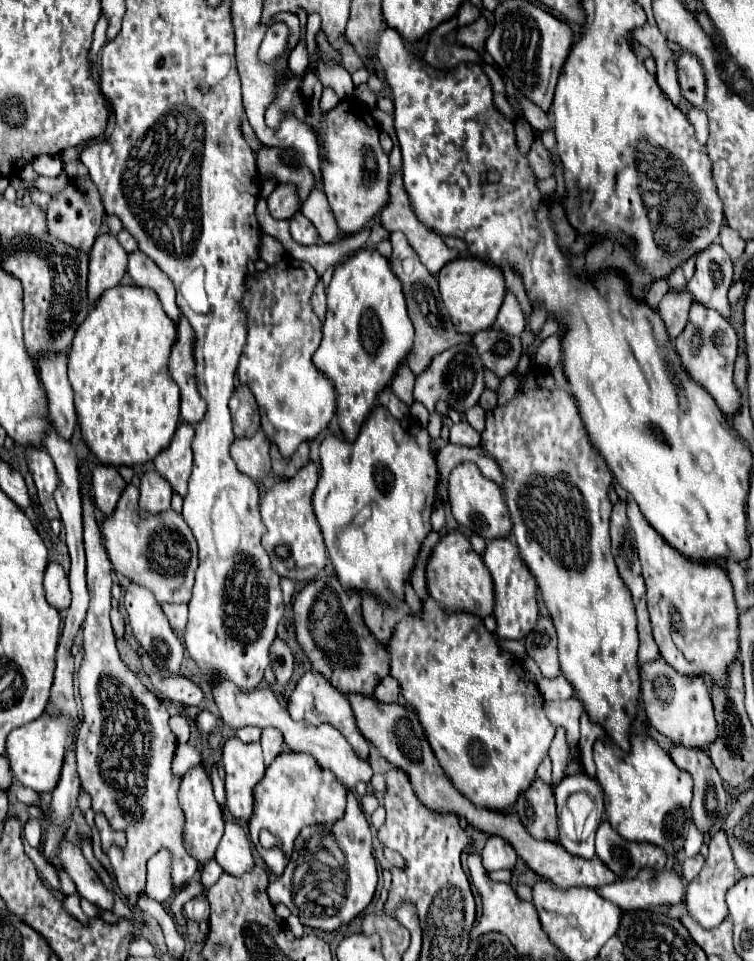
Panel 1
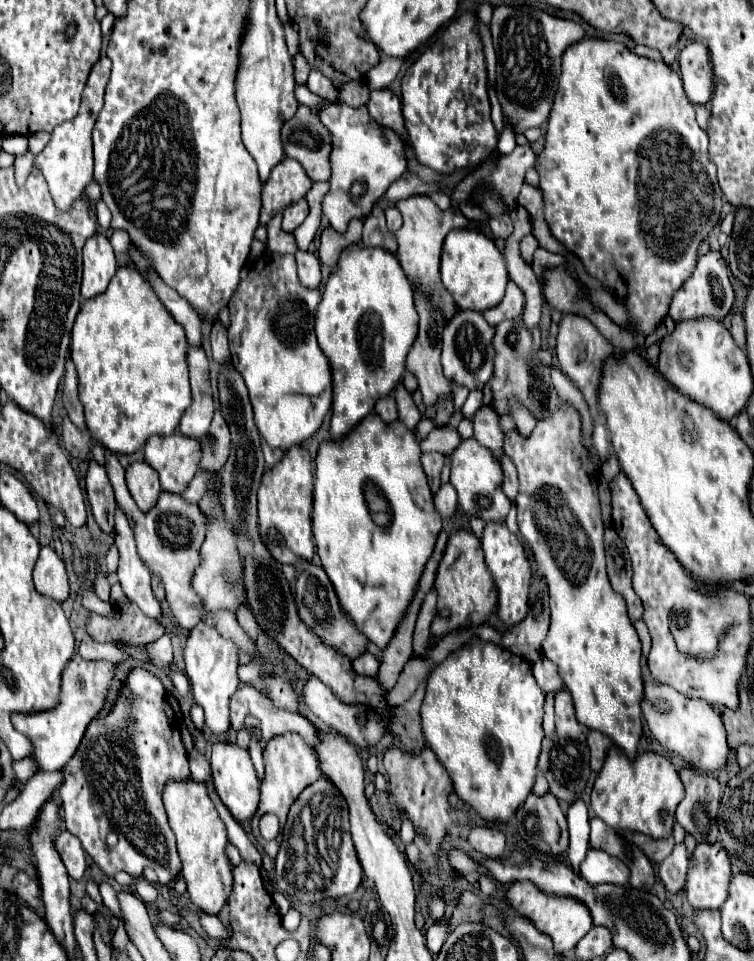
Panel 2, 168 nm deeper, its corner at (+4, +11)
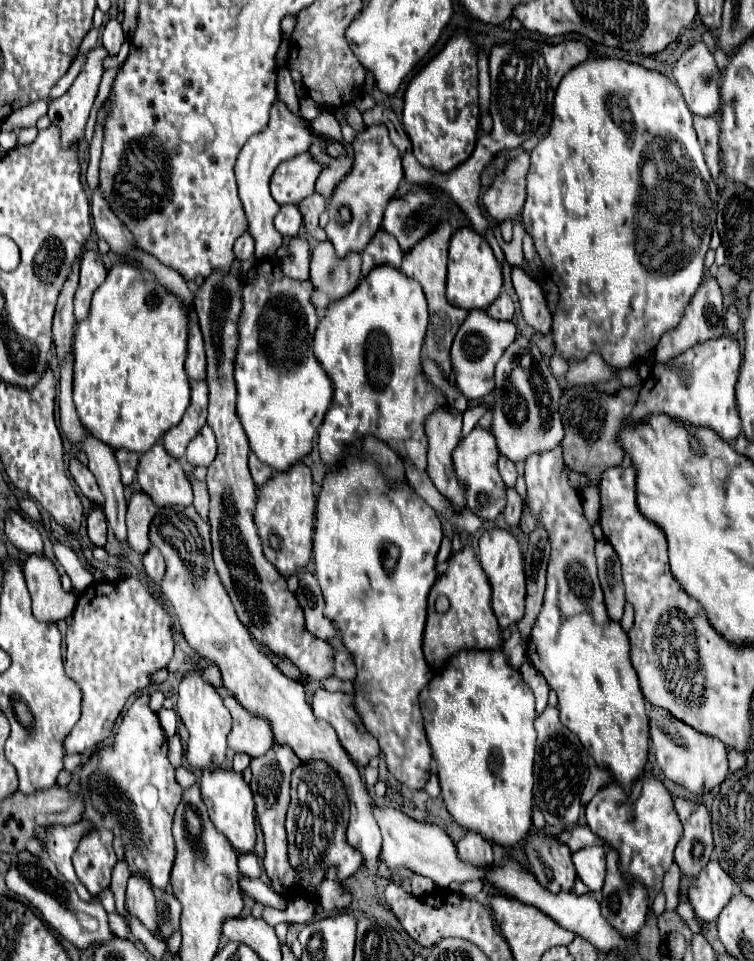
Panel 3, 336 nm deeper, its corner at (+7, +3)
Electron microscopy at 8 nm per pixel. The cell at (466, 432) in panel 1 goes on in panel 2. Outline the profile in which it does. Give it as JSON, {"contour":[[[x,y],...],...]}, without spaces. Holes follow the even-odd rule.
{"contour":[[[482,408],[474,416],[474,436],[494,454],[494,458],[504,456],[506,434],[500,428],[500,416],[492,408]]]}

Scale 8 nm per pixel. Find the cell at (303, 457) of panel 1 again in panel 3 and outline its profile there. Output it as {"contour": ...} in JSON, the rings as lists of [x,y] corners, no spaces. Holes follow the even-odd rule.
{"contour":[[[255,454],[249,456],[249,470],[251,470],[251,476],[253,476],[253,480],[255,480],[257,486],[265,484],[273,476],[273,468],[269,468],[267,464],[263,464]]]}

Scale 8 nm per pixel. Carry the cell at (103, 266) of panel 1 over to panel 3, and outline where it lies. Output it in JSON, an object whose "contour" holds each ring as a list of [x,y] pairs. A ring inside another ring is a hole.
{"contour":[[[87,250],[81,258],[81,270],[79,270],[79,286],[75,292],[75,320],[81,322],[89,316],[91,296],[93,292],[103,284],[107,276],[107,268],[95,250]]]}

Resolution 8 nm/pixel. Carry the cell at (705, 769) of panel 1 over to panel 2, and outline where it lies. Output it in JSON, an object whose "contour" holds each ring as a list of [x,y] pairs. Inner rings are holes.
{"contour":[[[682,768],[680,780],[686,790],[686,798],[676,808],[676,822],[696,838],[696,842],[714,844],[718,836],[718,804],[720,804],[720,782],[698,774],[692,768]]]}

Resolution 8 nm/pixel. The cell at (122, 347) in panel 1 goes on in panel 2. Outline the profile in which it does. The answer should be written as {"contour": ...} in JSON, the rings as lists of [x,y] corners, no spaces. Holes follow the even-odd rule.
{"contour":[[[134,266],[118,268],[106,292],[82,304],[72,328],[70,352],[80,378],[80,402],[84,406],[86,426],[108,450],[116,454],[134,454],[150,436],[168,436],[178,428],[180,416],[190,404],[186,334],[164,308],[150,282]]]}

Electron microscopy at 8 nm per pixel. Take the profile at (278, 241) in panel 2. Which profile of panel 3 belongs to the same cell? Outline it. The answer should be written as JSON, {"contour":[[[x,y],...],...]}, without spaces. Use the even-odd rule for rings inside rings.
{"contour":[[[275,100],[271,110],[269,110],[269,124],[261,130],[261,134],[255,134],[241,150],[239,158],[237,158],[237,186],[239,186],[239,198],[243,202],[245,208],[245,216],[249,220],[249,232],[253,234],[253,238],[257,240],[257,258],[259,254],[273,254],[279,244],[283,242],[283,236],[275,230],[275,216],[279,212],[279,204],[273,200],[271,192],[269,192],[269,178],[273,174],[273,170],[277,168],[277,164],[293,158],[295,154],[305,152],[310,146],[310,135],[308,128],[311,127],[310,121],[302,121],[301,118],[293,116],[289,112],[289,108],[285,106],[283,100]]]}

